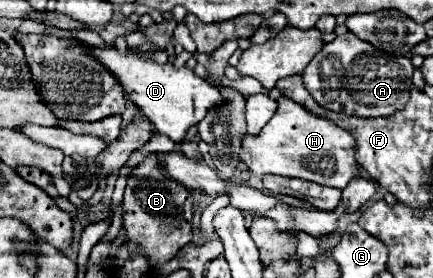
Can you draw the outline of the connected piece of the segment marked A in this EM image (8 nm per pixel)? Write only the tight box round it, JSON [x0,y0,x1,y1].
[301,32,415,118]

